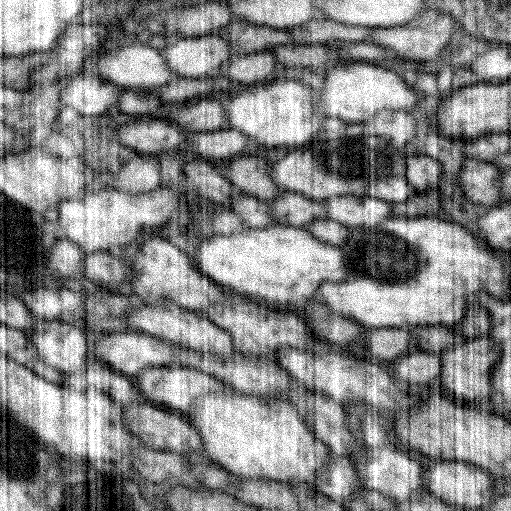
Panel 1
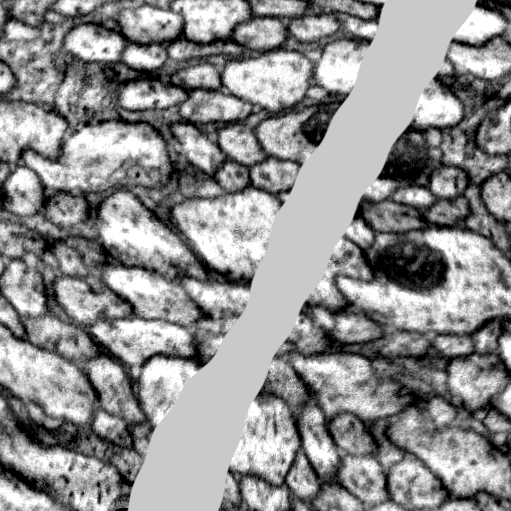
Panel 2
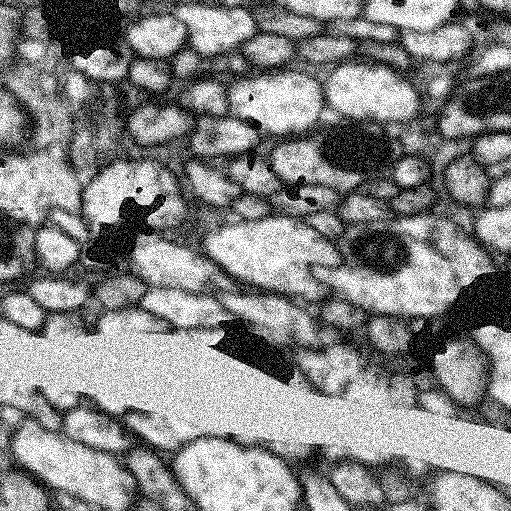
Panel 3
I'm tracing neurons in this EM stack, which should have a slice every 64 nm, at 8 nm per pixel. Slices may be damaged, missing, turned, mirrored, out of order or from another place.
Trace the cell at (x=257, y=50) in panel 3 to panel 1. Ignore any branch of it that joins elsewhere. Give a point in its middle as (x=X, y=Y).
(x=243, y=71)

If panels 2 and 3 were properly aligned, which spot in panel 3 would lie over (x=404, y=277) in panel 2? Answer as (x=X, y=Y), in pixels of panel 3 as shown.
(x=365, y=260)

